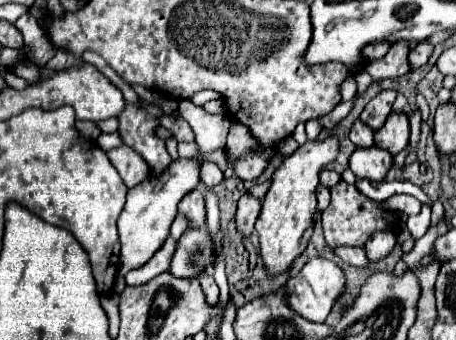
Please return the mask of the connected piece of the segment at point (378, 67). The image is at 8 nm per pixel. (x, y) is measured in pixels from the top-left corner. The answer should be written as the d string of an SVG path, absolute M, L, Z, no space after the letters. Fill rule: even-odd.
M396 41L396 43L392 43L386 57L382 57L382 61L380 59L372 61L364 69L372 75L374 81L388 79L388 77L402 77L410 71L408 53L410 53L410 43L408 41Z

